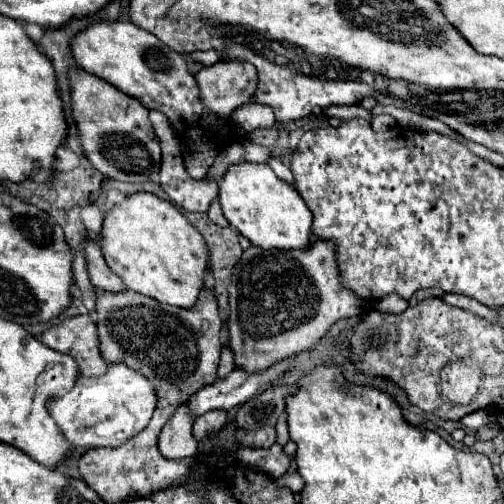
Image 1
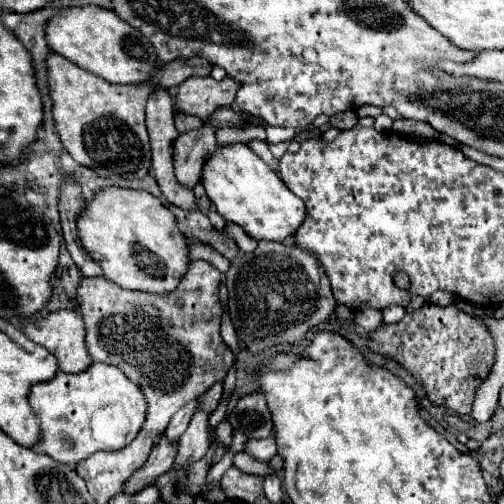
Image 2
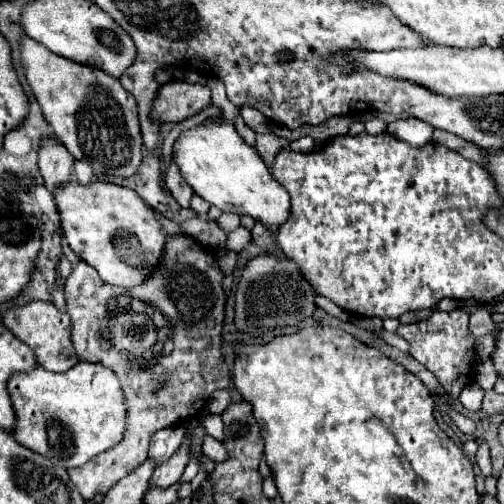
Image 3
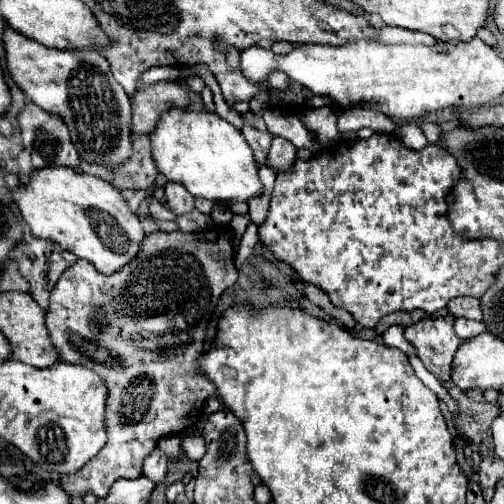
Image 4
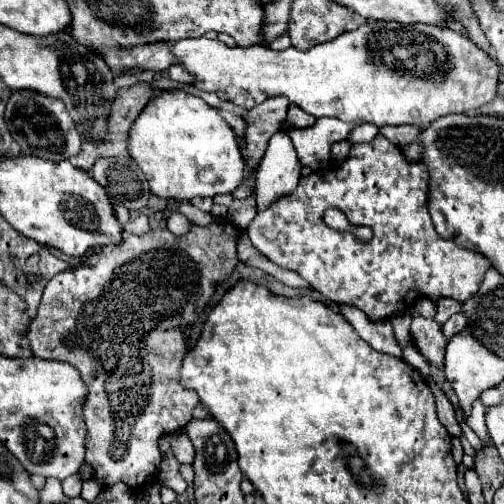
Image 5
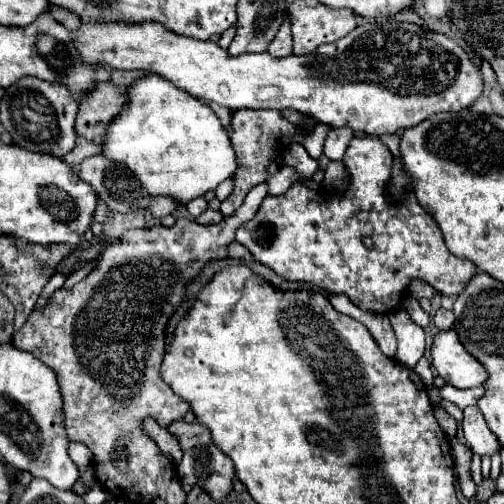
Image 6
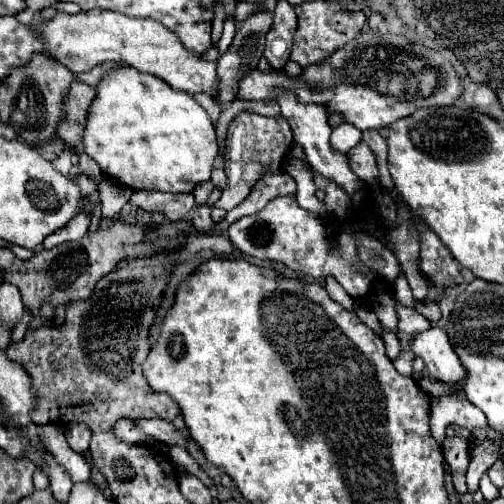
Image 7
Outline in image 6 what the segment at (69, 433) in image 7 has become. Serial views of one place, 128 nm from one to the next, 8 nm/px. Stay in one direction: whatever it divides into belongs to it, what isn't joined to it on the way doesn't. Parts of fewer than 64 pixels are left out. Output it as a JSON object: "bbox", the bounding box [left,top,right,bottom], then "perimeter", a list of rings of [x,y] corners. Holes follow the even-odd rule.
{"bbox":[70,442,90,468],"perimeter":[[[70,442],[70,458],[78,468],[86,468],[90,464],[90,452],[80,442]]]}

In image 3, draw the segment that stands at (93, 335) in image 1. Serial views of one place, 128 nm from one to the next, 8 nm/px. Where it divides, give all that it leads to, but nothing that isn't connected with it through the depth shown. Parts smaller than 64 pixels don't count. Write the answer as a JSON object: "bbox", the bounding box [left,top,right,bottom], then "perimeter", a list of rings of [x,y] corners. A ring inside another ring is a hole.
{"bbox":[2,300,78,372],"perimeter":[[[34,300],[22,306],[12,306],[2,312],[2,324],[26,346],[30,346],[32,352],[36,352],[36,360],[42,368],[52,372],[64,372],[78,362],[74,348],[70,344],[70,318],[66,312],[56,310],[52,302]]]}

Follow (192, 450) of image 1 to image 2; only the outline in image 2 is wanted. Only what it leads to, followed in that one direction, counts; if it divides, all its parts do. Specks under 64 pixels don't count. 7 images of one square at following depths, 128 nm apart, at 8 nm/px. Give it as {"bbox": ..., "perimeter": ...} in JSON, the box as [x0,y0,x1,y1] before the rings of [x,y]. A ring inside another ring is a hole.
{"bbox":[124,438,176,496],"perimeter":[[[160,438],[154,444],[148,460],[144,462],[144,468],[140,468],[140,472],[136,472],[136,476],[132,476],[132,480],[126,480],[124,492],[132,496],[132,494],[140,492],[142,488],[146,488],[148,484],[152,484],[154,480],[158,480],[160,474],[168,472],[168,468],[174,462],[174,456],[176,456],[176,444]]]}

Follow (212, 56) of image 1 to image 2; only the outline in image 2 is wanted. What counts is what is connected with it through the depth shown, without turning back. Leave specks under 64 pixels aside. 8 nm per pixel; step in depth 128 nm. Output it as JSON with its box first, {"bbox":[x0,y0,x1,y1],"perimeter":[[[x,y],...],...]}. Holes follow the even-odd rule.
{"bbox":[46,52,212,178],"perimeter":[[[50,52],[46,58],[46,78],[60,142],[78,164],[94,170],[102,178],[142,178],[150,172],[150,142],[144,124],[148,96],[158,86],[172,90],[190,76],[208,76],[212,67],[202,58],[172,62],[158,70],[146,84],[122,86],[106,82],[104,78],[72,64],[64,56]]]}

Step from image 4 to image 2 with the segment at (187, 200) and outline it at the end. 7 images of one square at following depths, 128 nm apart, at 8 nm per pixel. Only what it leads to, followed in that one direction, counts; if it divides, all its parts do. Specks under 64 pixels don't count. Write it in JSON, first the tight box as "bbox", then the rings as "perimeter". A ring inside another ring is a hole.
{"bbox":[174,108,244,188],"perimeter":[[[218,108],[200,128],[184,132],[174,142],[174,172],[184,188],[194,188],[200,180],[204,156],[216,148],[216,130],[244,122],[232,108]]]}

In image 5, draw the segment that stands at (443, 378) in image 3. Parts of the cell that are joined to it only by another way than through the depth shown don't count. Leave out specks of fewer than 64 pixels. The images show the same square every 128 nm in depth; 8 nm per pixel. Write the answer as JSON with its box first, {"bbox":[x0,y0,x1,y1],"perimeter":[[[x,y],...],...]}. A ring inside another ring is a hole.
{"bbox":[410,316,448,368],"perimeter":[[[416,316],[412,320],[410,334],[412,334],[412,340],[414,340],[416,348],[420,350],[420,354],[426,356],[438,368],[442,368],[444,346],[448,342],[448,338],[442,334],[442,326],[436,320],[430,320],[430,318],[424,318],[424,316]]]}

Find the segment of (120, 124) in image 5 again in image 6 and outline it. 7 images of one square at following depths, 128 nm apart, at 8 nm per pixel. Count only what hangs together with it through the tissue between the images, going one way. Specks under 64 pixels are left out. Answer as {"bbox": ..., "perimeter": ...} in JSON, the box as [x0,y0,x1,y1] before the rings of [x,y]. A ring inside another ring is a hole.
{"bbox":[76,82,126,142],"perimeter":[[[98,82],[84,100],[78,104],[78,116],[76,116],[76,134],[80,138],[98,142],[100,136],[104,136],[106,124],[120,112],[120,108],[126,104],[124,88],[114,86],[110,82]]]}

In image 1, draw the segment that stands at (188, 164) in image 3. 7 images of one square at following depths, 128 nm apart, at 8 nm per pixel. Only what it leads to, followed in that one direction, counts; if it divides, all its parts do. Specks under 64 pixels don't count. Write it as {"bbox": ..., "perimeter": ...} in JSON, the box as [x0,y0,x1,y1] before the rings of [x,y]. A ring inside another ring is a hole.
{"bbox":[218,164,312,248],"perimeter":[[[230,164],[218,184],[218,200],[230,226],[260,248],[306,248],[310,244],[312,212],[296,188],[280,180],[268,164]]]}

